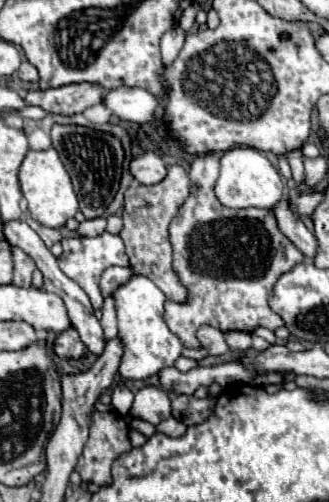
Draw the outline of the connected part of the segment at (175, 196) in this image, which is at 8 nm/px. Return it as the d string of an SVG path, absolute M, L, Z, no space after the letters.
M171 165L167 177L157 185L141 185L141 187L129 187L125 193L125 209L123 209L123 231L121 239L125 243L127 255L131 259L131 269L137 275L149 277L167 297L175 303L187 303L187 289L177 277L177 273L171 267L171 243L167 227L171 219L175 217L177 209L183 205L183 201L189 197L191 179L189 173L181 165Z

